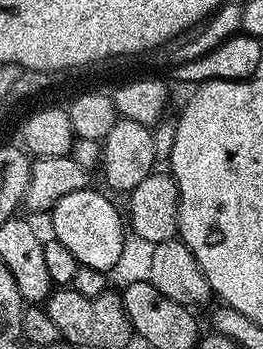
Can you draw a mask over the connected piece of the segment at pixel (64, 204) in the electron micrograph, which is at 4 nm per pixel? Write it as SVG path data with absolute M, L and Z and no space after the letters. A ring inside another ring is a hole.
M94 188L76 190L63 200L53 205L52 237L58 238L61 243L75 256L77 263L96 270L110 272L118 263L122 255L123 246L127 237L127 226L123 221L123 214L117 211L117 206L108 198L108 193L100 194Z

